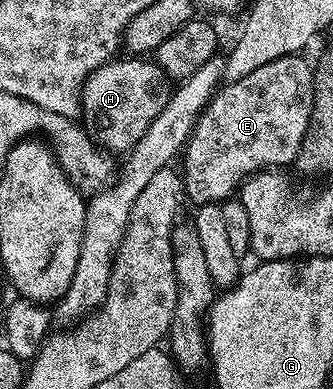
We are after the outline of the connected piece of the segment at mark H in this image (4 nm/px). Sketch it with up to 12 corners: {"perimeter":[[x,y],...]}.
{"perimeter":[[115,58],[80,96],[94,142],[130,152],[172,96],[157,63]]}

